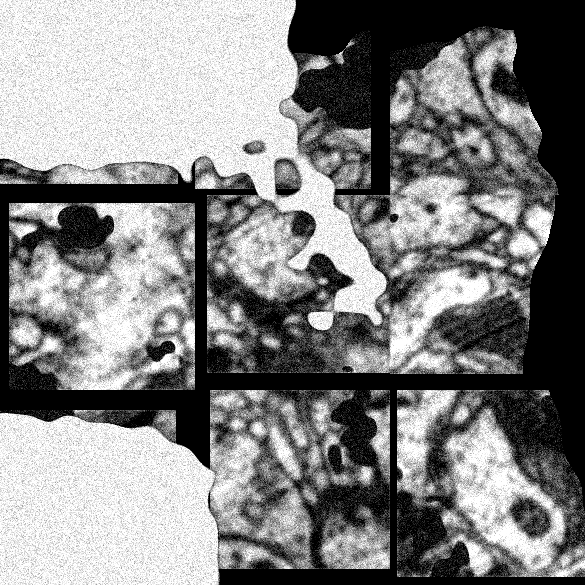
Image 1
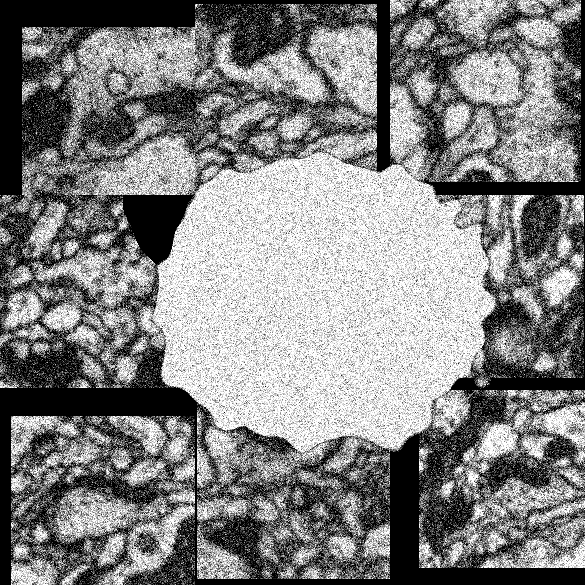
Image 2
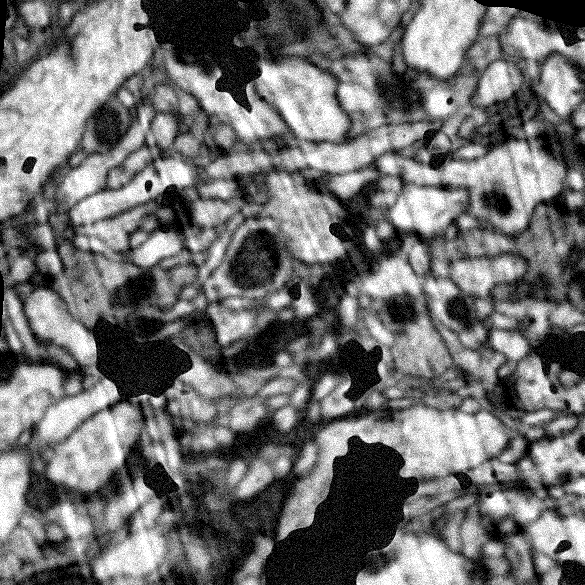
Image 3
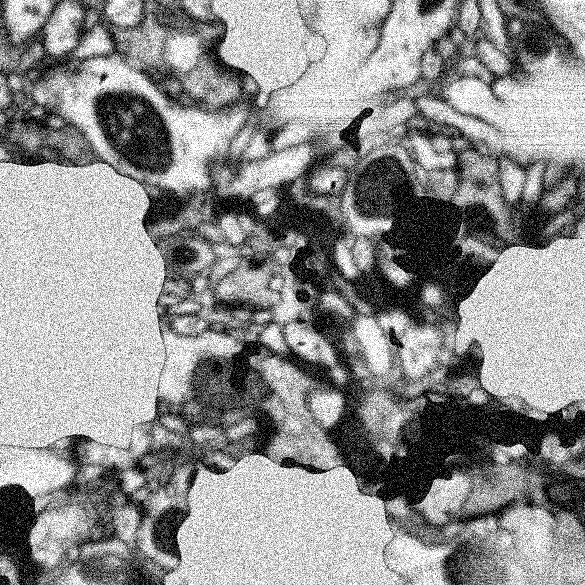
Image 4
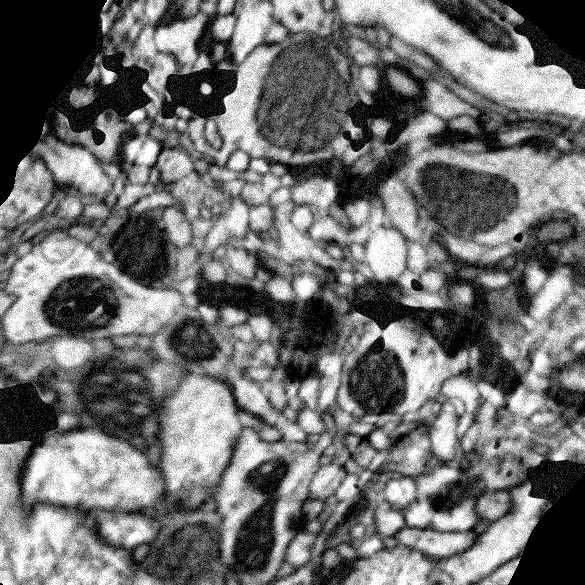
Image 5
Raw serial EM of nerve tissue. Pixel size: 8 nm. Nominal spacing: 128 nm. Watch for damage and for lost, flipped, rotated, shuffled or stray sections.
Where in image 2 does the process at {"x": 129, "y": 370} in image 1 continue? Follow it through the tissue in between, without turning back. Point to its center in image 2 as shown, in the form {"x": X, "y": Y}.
{"x": 16, "y": 483}

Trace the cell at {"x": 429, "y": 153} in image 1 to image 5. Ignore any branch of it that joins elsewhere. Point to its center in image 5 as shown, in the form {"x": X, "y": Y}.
{"x": 300, "y": 546}

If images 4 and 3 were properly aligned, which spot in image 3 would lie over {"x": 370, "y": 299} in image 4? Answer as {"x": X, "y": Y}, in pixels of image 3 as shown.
{"x": 278, "y": 358}

